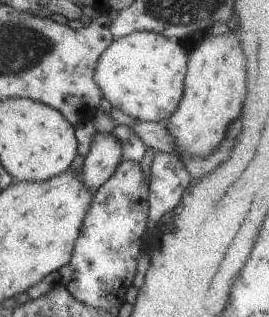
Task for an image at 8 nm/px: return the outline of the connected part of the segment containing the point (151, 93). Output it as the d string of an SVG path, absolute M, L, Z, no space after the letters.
M133 31L102 50L92 78L111 108L138 121L162 123L172 116L182 97L186 62L187 54L178 42L151 31Z

